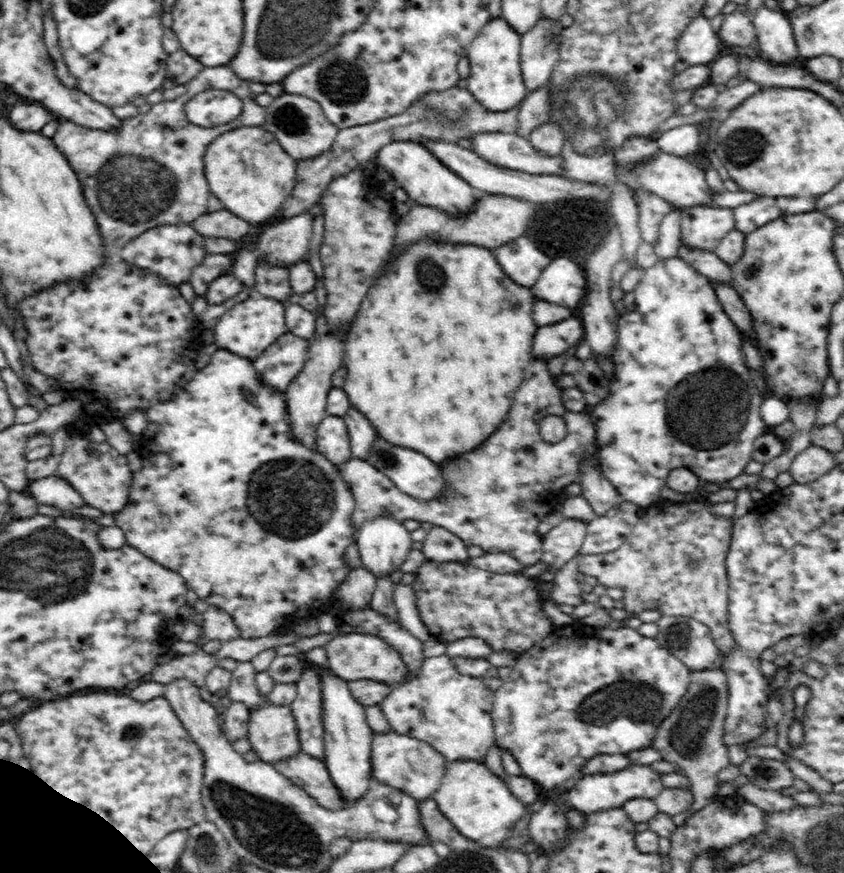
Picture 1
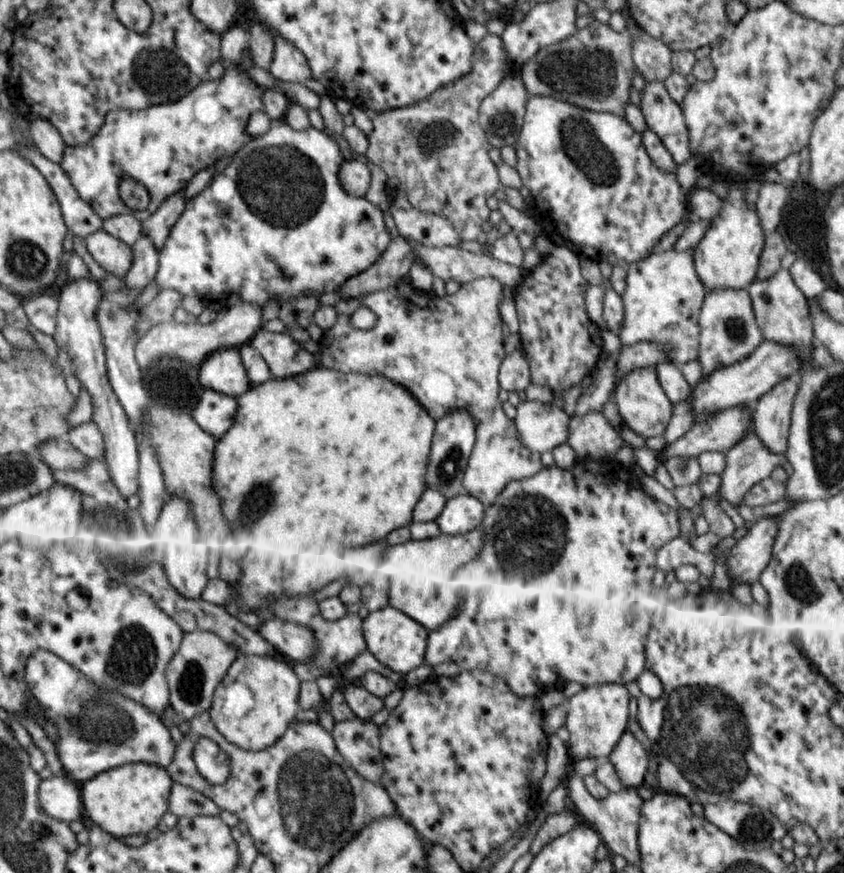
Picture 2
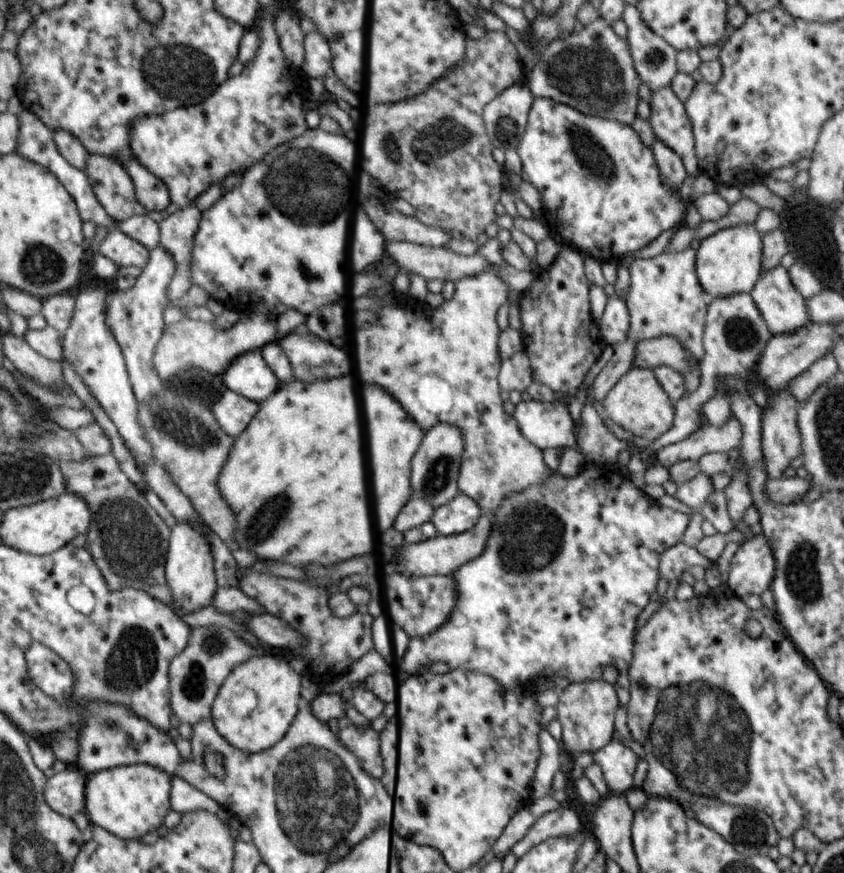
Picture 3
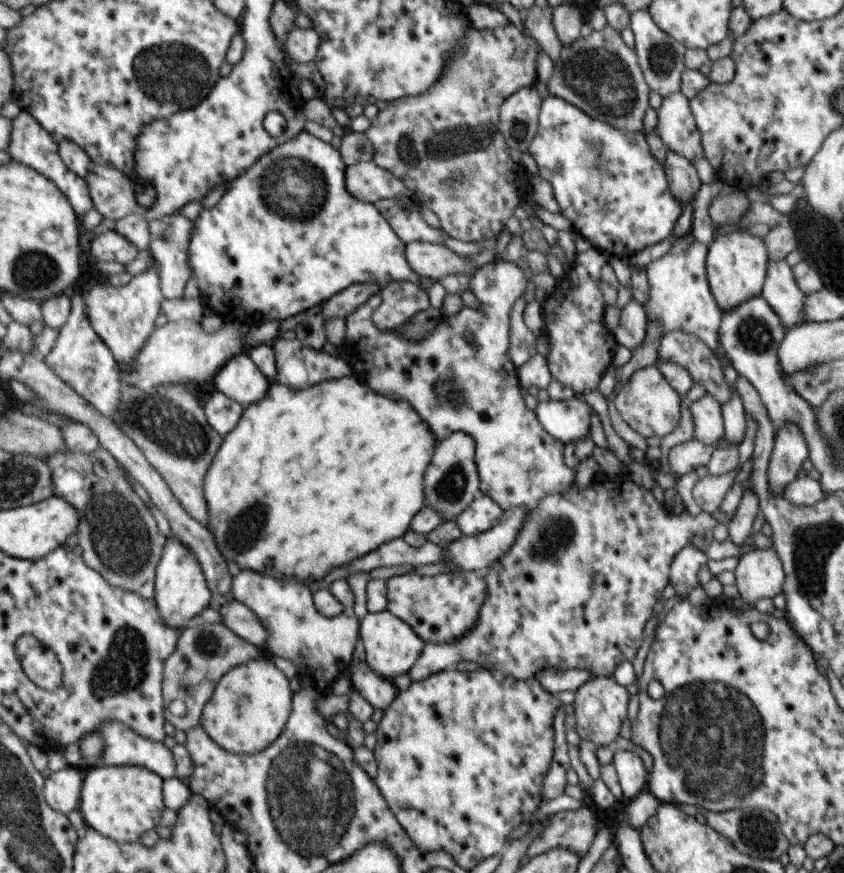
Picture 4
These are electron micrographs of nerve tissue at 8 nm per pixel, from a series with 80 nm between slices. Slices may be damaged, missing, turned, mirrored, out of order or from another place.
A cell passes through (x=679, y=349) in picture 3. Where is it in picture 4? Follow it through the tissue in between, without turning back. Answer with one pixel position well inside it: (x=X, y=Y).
(x=680, y=348)

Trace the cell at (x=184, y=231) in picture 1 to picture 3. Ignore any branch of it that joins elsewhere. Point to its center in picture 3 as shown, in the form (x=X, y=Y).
(x=366, y=745)

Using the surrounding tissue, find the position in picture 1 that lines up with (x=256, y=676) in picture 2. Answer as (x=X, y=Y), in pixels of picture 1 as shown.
(x=271, y=184)

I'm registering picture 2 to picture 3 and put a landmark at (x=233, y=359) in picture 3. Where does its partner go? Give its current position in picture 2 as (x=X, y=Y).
(x=213, y=358)

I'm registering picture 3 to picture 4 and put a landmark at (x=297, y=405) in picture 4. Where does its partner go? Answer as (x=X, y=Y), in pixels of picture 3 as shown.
(x=315, y=405)

